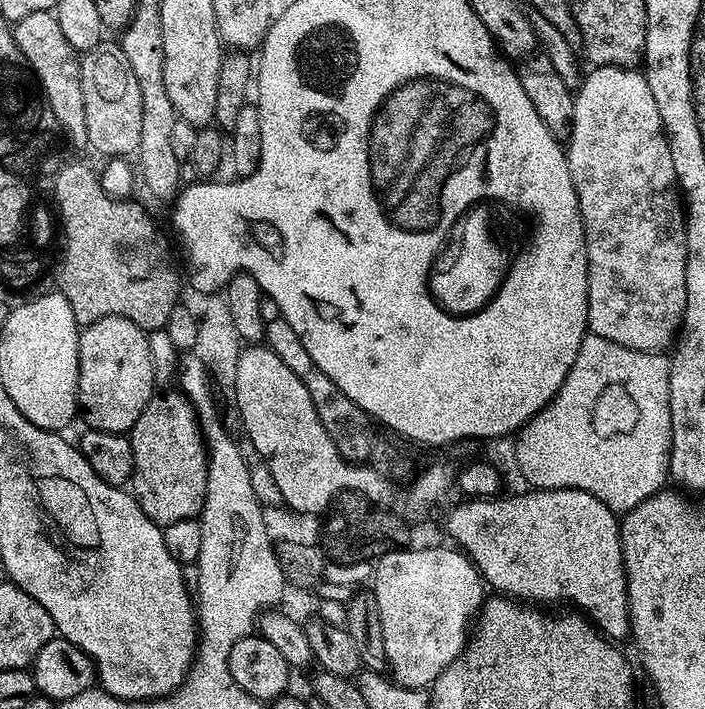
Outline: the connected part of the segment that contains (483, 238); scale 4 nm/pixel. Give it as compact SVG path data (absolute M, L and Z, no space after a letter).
M476 204L474 210L460 222L462 224L454 226L452 230L452 240L448 242L448 248L434 252L434 264L430 272L428 296L432 304L446 314L466 314L466 312L472 312L474 306L486 306L486 296L502 288L504 276L510 267L510 255L508 256L505 245L502 242L494 242L497 233L490 226L490 214L486 212L485 204Z

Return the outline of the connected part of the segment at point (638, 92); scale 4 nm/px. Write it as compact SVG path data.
M601 64L591 70L593 72L590 74L588 72L583 77L580 87L574 92L576 97L574 122L572 123L572 134L566 141L570 178L574 182L574 190L578 194L578 206L582 214L586 258L588 259L588 330L591 335L610 338L610 342L618 342L618 346L626 346L630 350L663 353L673 347L680 326L684 322L684 311L686 310L688 229L686 227L686 208L682 203L682 196L678 191L674 174L674 158L670 158L668 138L664 135L662 118L658 114L658 102L654 102L654 94L650 94L647 75L636 68L619 68L609 64Z

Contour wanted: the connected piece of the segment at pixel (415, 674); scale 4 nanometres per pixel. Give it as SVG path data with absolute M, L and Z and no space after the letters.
M409 546L399 552L388 552L379 560L375 561L374 568L376 573L372 576L372 588L370 595L376 602L377 613L380 615L380 624L382 630L382 642L385 643L385 658L387 660L387 671L390 673L391 679L397 684L401 684L404 688L427 689L442 674L442 670L446 670L446 666L450 666L456 657L464 651L465 644L468 643L470 629L474 624L474 617L479 613L486 599L486 585L480 578L480 571L472 565L471 559L463 551L457 550L455 547L448 548L415 548Z

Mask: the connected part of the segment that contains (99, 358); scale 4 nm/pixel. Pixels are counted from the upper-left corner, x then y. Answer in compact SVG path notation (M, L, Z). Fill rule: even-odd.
M111 316L87 325L78 346L78 408L89 429L131 433L138 414L152 401L156 372L152 369L149 333L126 318Z

